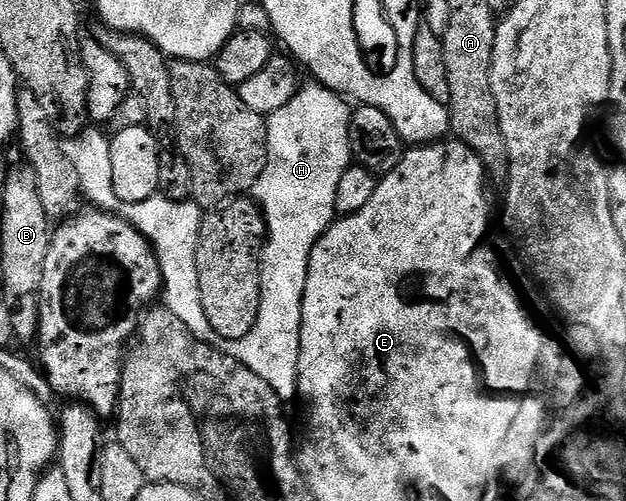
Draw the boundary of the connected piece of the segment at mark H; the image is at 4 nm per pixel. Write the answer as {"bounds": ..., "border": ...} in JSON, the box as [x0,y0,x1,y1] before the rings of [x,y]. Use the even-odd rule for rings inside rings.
{"bounds":[63,83,353,403],"border":[[[310,83],[311,85],[304,84],[300,88],[298,95],[285,107],[281,107],[281,111],[277,111],[274,115],[267,117],[267,166],[265,171],[261,171],[259,180],[255,183],[253,190],[254,200],[257,202],[260,209],[263,210],[263,217],[267,220],[267,239],[265,242],[265,272],[263,273],[263,295],[261,297],[261,307],[259,308],[259,318],[253,327],[253,331],[249,331],[249,335],[245,335],[245,339],[237,339],[231,341],[219,336],[213,329],[213,325],[209,321],[207,313],[201,296],[200,289],[200,273],[199,273],[199,243],[200,231],[203,226],[203,219],[205,216],[204,208],[192,199],[189,201],[175,201],[171,200],[163,194],[155,194],[149,199],[142,200],[141,203],[129,204],[123,201],[116,195],[113,189],[113,159],[111,151],[110,138],[103,135],[97,127],[88,127],[84,129],[78,136],[64,142],[63,150],[73,163],[74,171],[77,173],[79,187],[83,192],[84,198],[92,206],[103,209],[108,213],[114,213],[115,216],[121,216],[126,219],[130,225],[134,226],[136,230],[143,237],[146,237],[150,243],[155,246],[155,253],[158,255],[159,266],[163,273],[163,303],[164,306],[173,311],[173,315],[184,323],[185,327],[189,328],[190,333],[197,339],[201,339],[207,345],[211,345],[214,349],[221,350],[222,353],[227,353],[233,359],[237,359],[241,363],[245,363],[245,367],[249,367],[249,371],[257,371],[257,375],[261,375],[261,379],[265,379],[265,383],[269,383],[269,387],[273,387],[273,391],[277,391],[277,395],[284,403],[291,403],[291,400],[296,400],[299,392],[299,340],[301,339],[301,311],[303,310],[303,300],[305,299],[305,279],[309,275],[309,259],[311,252],[316,243],[321,239],[321,235],[330,227],[336,220],[337,214],[335,211],[335,200],[337,199],[337,187],[341,184],[341,175],[345,175],[345,171],[351,164],[353,164],[353,154],[351,151],[351,115],[353,112],[352,106],[339,94],[334,93],[333,90],[327,89],[326,86],[318,83]]]}

